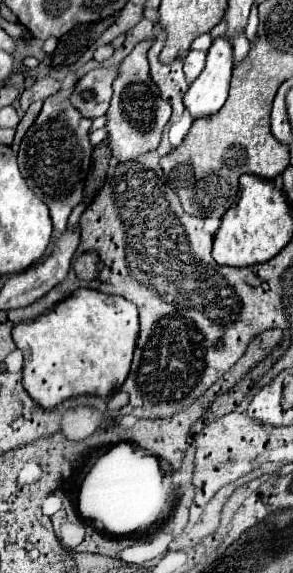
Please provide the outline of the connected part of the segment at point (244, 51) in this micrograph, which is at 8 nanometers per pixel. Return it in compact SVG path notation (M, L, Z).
M240 35L234 39L236 43L232 45L234 47L234 65L238 65L240 61L244 61L248 57L248 51L250 51L250 43L246 39L246 35Z

